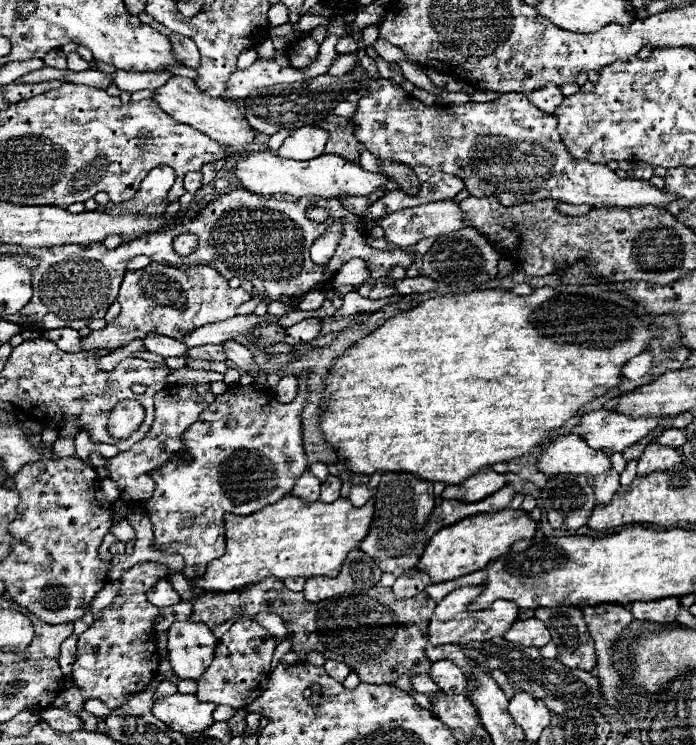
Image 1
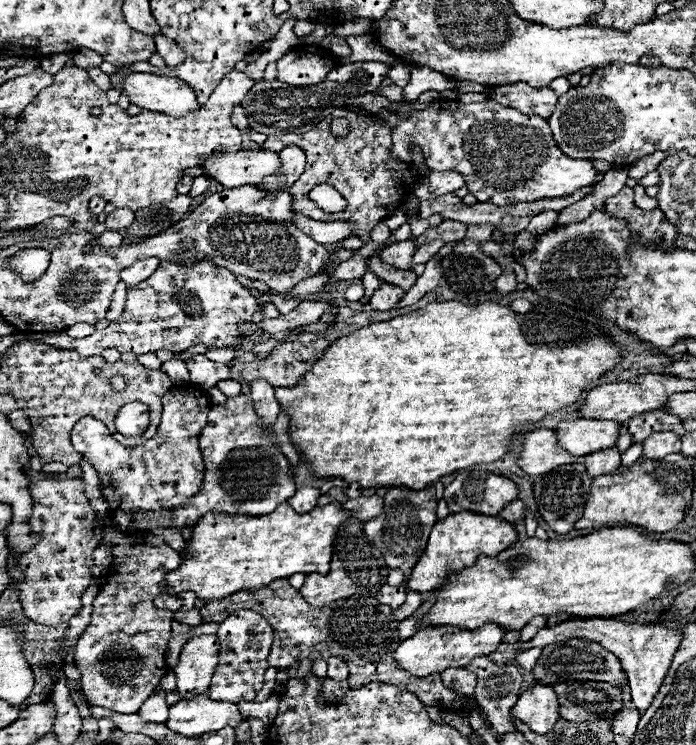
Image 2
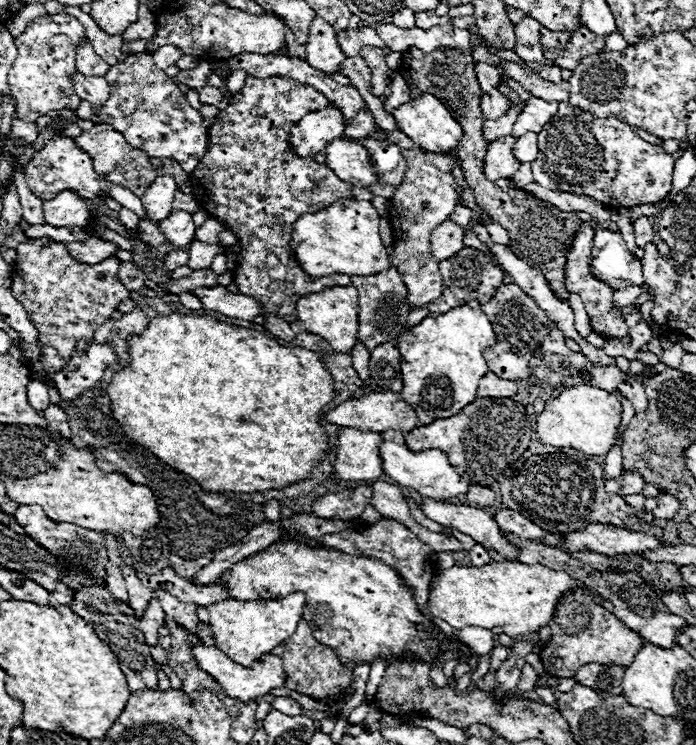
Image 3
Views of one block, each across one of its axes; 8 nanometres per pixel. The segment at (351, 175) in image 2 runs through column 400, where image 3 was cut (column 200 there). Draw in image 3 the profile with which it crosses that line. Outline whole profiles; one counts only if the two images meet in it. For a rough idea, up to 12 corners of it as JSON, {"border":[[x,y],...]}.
{"border":[[254,78],[208,130],[196,202],[240,238],[234,282],[268,314],[350,276],[310,278],[292,224],[352,186],[288,130],[330,106]]}

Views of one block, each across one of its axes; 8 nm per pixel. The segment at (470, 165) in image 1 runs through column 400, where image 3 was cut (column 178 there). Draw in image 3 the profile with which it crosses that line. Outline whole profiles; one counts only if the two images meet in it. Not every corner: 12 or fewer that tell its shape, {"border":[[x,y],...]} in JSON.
{"border":[[150,54],[104,76],[98,114],[148,156],[192,172],[208,132]]}

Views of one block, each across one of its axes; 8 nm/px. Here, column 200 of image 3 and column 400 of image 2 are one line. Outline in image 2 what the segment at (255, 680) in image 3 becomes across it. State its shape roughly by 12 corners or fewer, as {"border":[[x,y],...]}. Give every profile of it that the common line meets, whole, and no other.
{"border":[[496,624],[418,630],[396,648],[418,678],[466,668],[502,642]]}

